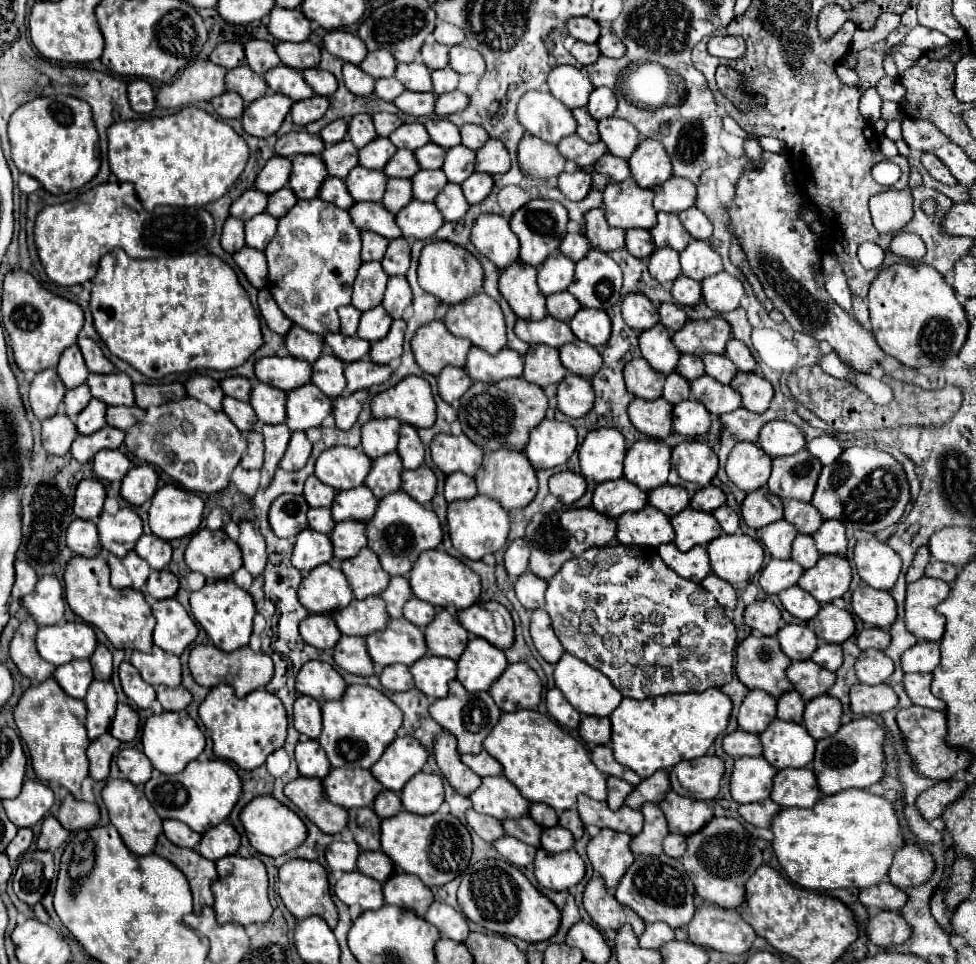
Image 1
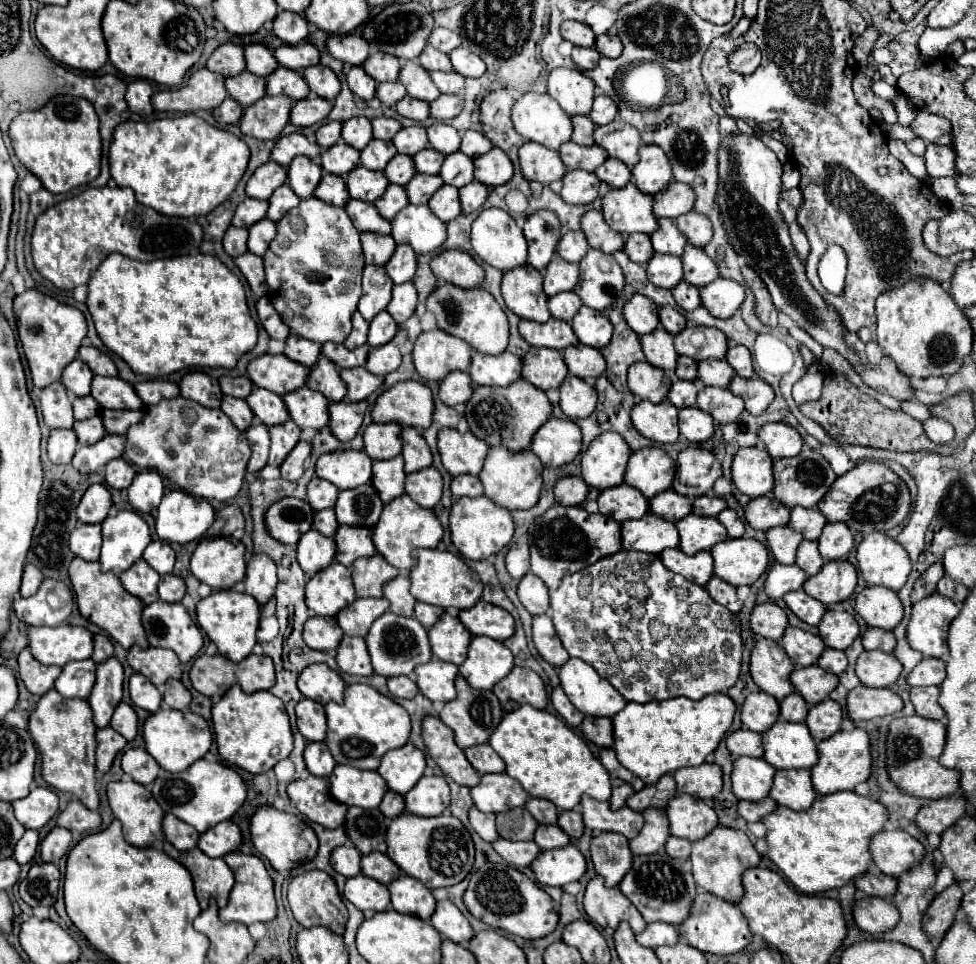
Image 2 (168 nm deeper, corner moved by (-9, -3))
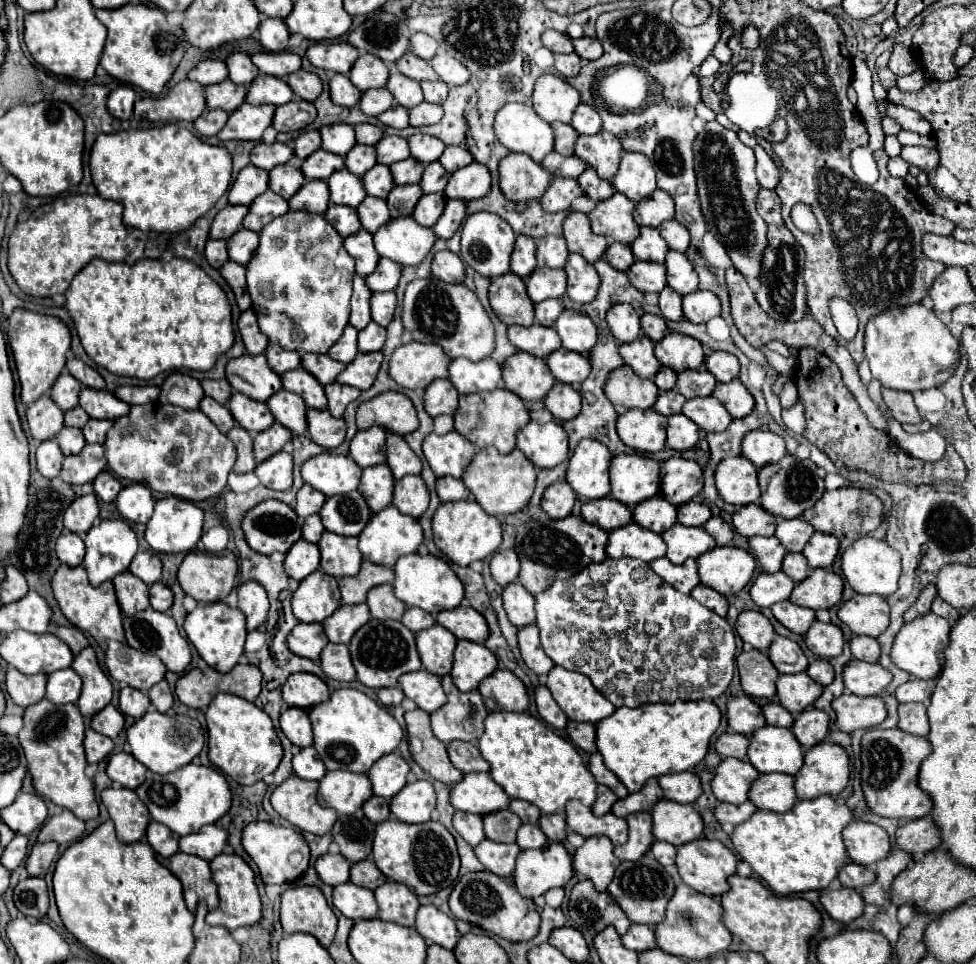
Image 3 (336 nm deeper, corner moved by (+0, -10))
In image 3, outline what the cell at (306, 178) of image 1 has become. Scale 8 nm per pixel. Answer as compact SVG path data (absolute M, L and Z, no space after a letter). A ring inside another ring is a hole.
M286 163L286 165L278 165L276 169L270 171L268 187L288 201L304 183L306 183L306 177L300 173L300 169Z

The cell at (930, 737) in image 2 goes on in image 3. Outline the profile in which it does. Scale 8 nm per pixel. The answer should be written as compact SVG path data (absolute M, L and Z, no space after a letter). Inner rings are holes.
M870 729L862 737L862 789L870 811L882 817L896 819L920 819L926 817L934 803L932 797L920 789L918 773L922 761L932 753L932 745L926 737L894 729Z

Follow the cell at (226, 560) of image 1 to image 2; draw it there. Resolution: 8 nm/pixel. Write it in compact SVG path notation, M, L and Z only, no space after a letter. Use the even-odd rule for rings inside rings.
M203 538L191 556L191 574L213 590L227 590L245 578L245 546L235 538Z

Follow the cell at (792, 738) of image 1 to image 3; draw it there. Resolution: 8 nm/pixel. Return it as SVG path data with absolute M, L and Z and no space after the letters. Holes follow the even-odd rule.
M764 725L762 729L758 729L752 739L750 739L750 747L748 747L748 761L760 771L760 773L788 773L788 775L796 775L800 771L800 767L804 765L804 751L802 745L796 741L794 733L790 729L784 727L772 727L772 725Z

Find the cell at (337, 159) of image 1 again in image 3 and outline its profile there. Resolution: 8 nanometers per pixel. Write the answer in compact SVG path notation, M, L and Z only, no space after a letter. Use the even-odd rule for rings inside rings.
M324 149L314 151L310 157L306 157L302 165L302 173L306 175L332 175L336 171L344 169L344 157L328 153Z

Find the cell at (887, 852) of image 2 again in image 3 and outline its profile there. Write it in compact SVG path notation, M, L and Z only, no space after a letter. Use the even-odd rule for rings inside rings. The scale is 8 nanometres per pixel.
M854 821L842 831L848 857L864 867L874 867L878 861L886 859L892 851L890 847L890 837L888 833L874 825L874 823L864 823L864 821Z

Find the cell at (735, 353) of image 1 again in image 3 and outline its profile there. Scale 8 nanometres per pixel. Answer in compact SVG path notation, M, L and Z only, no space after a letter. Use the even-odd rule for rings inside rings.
M714 351L710 357L706 357L706 369L720 381L728 383L738 379L740 375L740 363L736 355L726 353L726 351Z

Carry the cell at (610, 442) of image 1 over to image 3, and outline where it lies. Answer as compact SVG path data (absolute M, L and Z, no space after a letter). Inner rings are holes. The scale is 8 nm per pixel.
M580 441L566 471L566 481L580 499L588 501L610 495L610 461L612 455L600 441Z

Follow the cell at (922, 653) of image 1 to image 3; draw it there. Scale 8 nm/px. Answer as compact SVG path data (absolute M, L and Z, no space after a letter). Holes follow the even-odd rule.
M912 677L910 681L906 681L904 685L900 685L896 689L896 699L900 703L910 703L910 701L920 701L920 703L928 703L930 695L934 689L934 681L932 679L918 679Z

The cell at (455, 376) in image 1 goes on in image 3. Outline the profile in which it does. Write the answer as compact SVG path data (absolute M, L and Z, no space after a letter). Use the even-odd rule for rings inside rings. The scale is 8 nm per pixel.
M436 379L428 385L426 397L424 397L424 409L430 417L436 415L454 415L458 407L458 393L452 389L452 383L448 379Z

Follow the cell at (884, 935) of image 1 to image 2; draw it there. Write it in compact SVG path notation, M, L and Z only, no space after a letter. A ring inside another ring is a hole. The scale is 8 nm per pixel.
M857 898L853 902L855 924L867 934L881 934L899 920L897 908L883 898Z

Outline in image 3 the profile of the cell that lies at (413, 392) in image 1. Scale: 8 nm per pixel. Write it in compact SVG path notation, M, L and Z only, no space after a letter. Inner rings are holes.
M386 391L358 407L356 413L358 429L378 425L396 435L408 435L418 429L418 417L412 401L398 391Z

